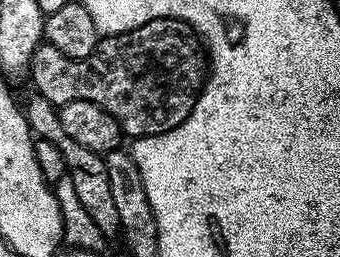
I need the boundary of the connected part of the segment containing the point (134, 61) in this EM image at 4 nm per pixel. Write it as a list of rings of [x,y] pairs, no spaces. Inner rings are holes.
[[[161,18],[145,22],[128,32],[102,37],[93,54],[89,54],[89,58],[80,60],[69,58],[61,54],[57,46],[43,42],[32,54],[28,75],[33,82],[34,91],[49,98],[49,102],[57,106],[74,100],[88,100],[100,104],[118,122],[119,131],[124,137],[132,135],[131,137],[138,138],[156,136],[181,126],[181,122],[189,118],[197,102],[208,68],[203,41],[191,29],[191,25],[173,18]]]

